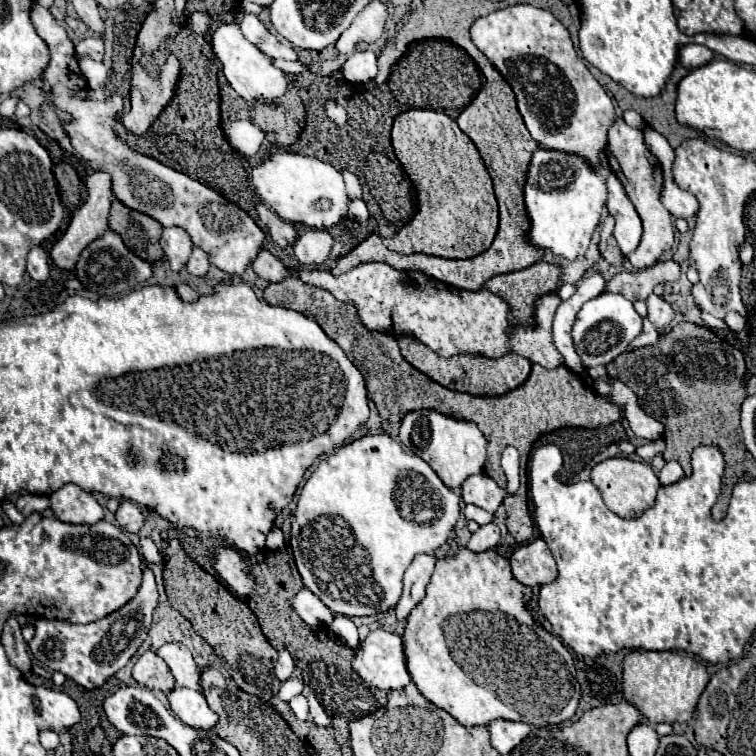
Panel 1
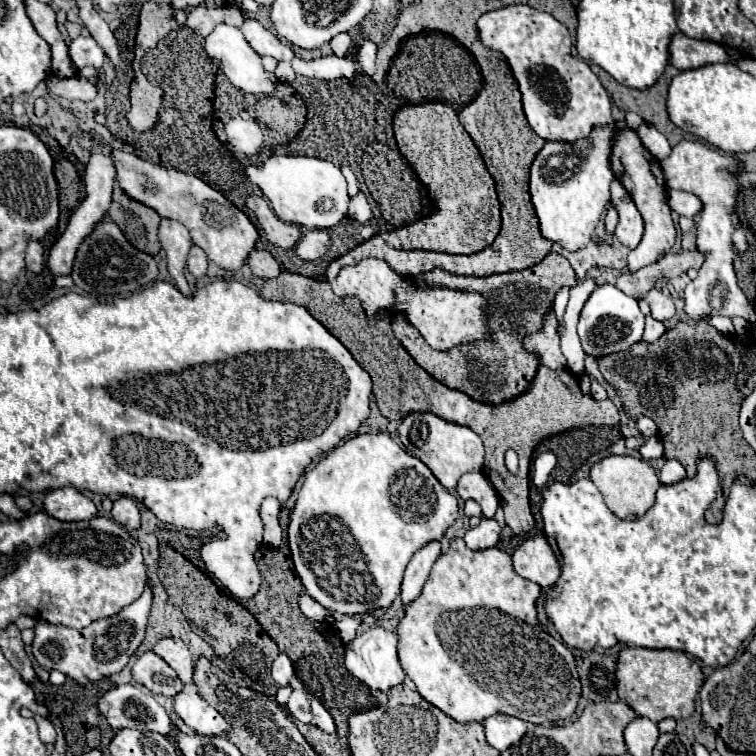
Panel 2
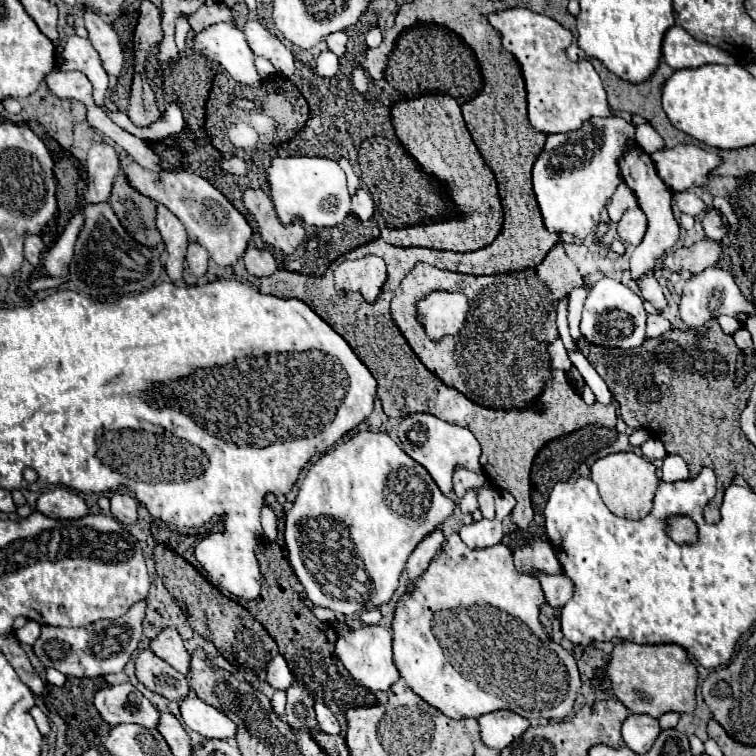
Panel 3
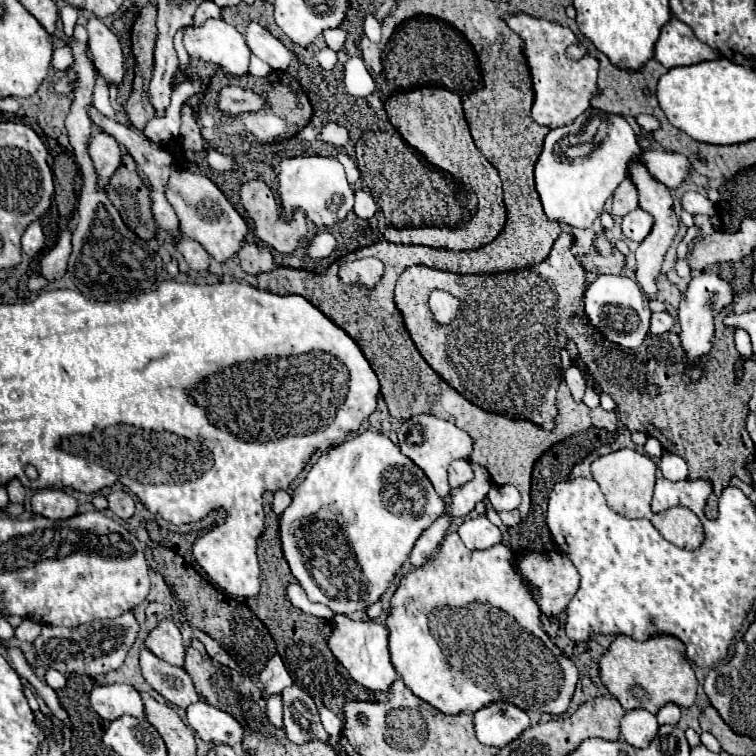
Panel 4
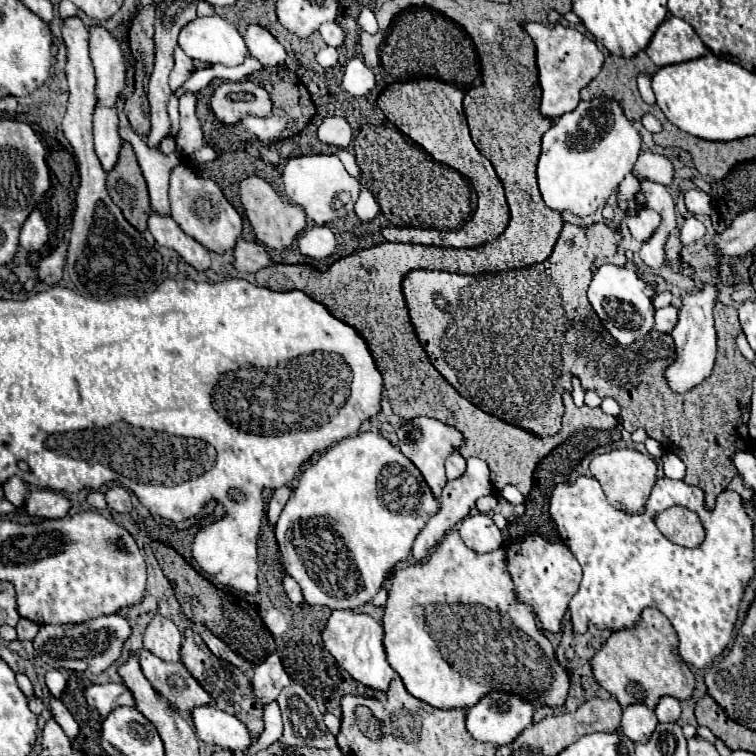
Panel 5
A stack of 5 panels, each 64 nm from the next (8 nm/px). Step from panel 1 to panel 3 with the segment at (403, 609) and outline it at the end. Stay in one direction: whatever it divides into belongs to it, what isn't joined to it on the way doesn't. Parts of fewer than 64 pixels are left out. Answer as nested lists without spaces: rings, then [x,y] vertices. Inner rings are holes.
[[[438,526],[434,532],[430,532],[430,536],[426,536],[416,546],[416,550],[410,554],[410,558],[406,562],[406,572],[408,572],[408,586],[406,586],[406,590],[410,590],[410,584],[428,568],[430,560],[436,556],[436,552],[440,550],[442,542],[444,542],[444,534],[442,534],[442,528]]]

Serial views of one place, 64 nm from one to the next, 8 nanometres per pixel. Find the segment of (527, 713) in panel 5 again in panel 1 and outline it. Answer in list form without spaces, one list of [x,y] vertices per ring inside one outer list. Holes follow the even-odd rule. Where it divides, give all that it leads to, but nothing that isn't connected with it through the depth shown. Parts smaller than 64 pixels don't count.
[[[492,720],[488,724],[490,742],[500,754],[508,754],[514,746],[518,746],[528,734],[530,726],[512,720]]]

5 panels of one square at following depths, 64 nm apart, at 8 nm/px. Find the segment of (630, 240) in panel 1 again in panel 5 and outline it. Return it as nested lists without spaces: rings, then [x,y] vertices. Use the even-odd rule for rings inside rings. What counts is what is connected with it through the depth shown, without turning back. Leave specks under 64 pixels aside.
[[[642,208],[640,212],[626,218],[626,226],[638,242],[646,242],[658,230],[658,224],[662,224],[662,218],[650,208]]]

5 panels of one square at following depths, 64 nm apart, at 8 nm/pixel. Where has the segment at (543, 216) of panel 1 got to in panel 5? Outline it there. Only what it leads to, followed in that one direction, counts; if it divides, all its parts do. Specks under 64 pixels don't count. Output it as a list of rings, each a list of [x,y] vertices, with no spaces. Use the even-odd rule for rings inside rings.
[[[598,96],[594,100],[582,100],[574,112],[562,114],[554,120],[552,128],[542,136],[542,154],[538,160],[538,188],[548,208],[552,210],[570,210],[578,216],[592,214],[598,206],[606,204],[608,196],[618,188],[626,174],[632,172],[632,166],[640,154],[642,138],[632,122],[622,112],[620,104],[606,96]]]

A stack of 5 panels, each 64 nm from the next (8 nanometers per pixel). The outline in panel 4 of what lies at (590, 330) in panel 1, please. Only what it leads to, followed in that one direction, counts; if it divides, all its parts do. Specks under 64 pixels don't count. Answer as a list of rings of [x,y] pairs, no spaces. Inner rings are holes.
[[[600,274],[586,290],[586,314],[592,326],[596,326],[608,340],[624,346],[636,348],[642,344],[650,330],[650,308],[648,296],[642,292],[638,282],[622,274]]]

